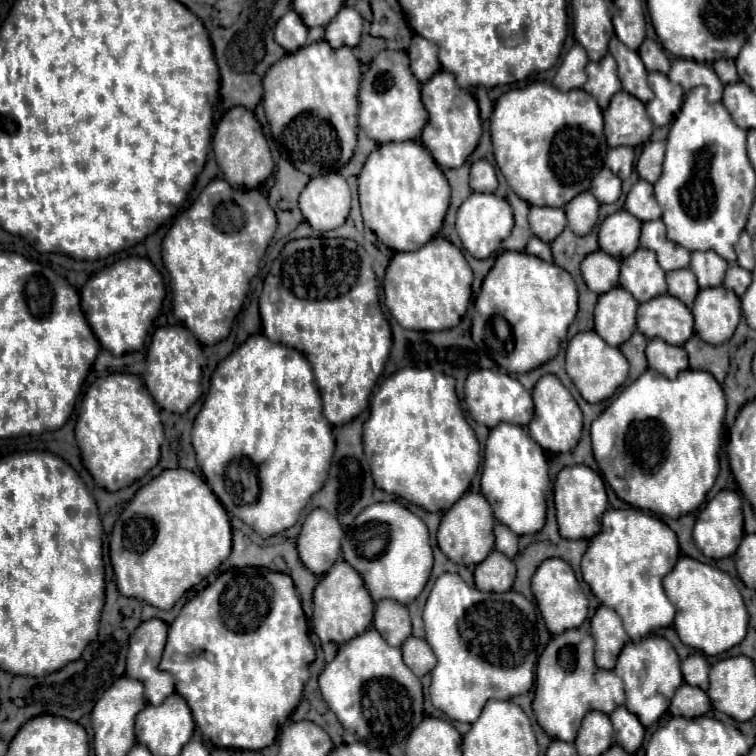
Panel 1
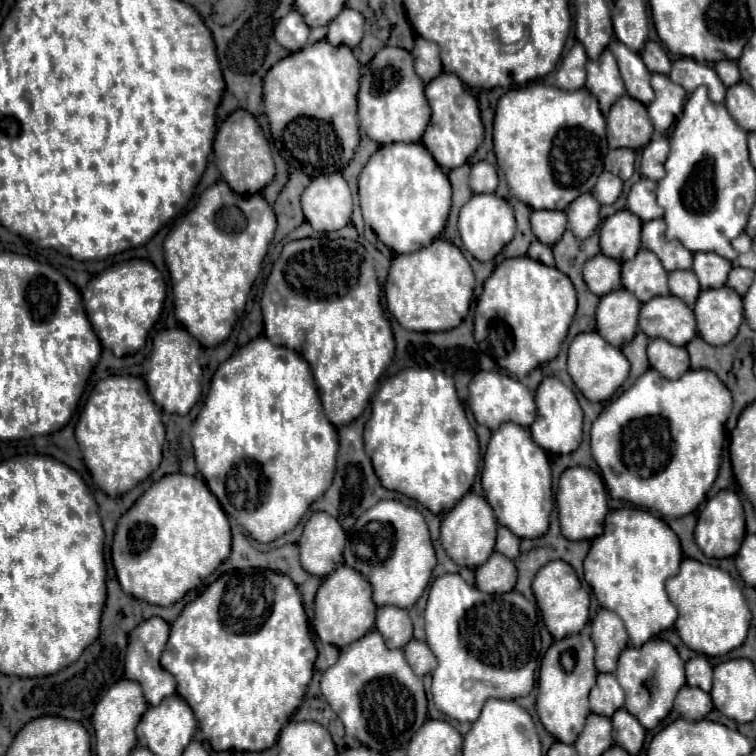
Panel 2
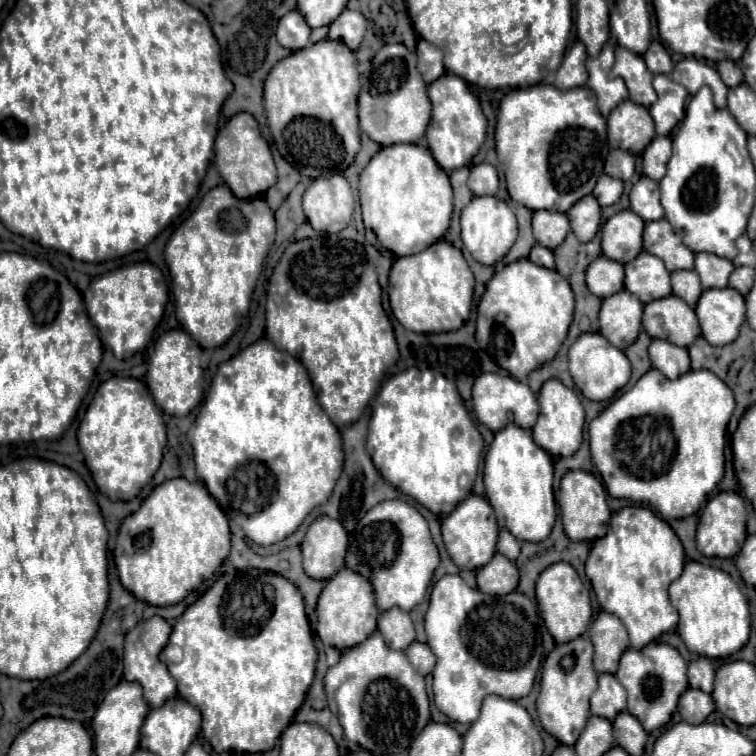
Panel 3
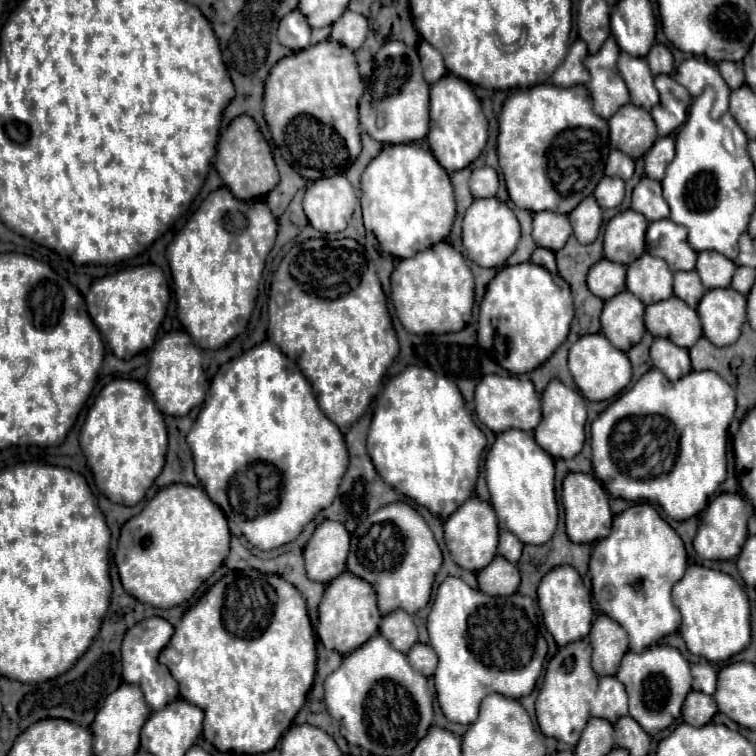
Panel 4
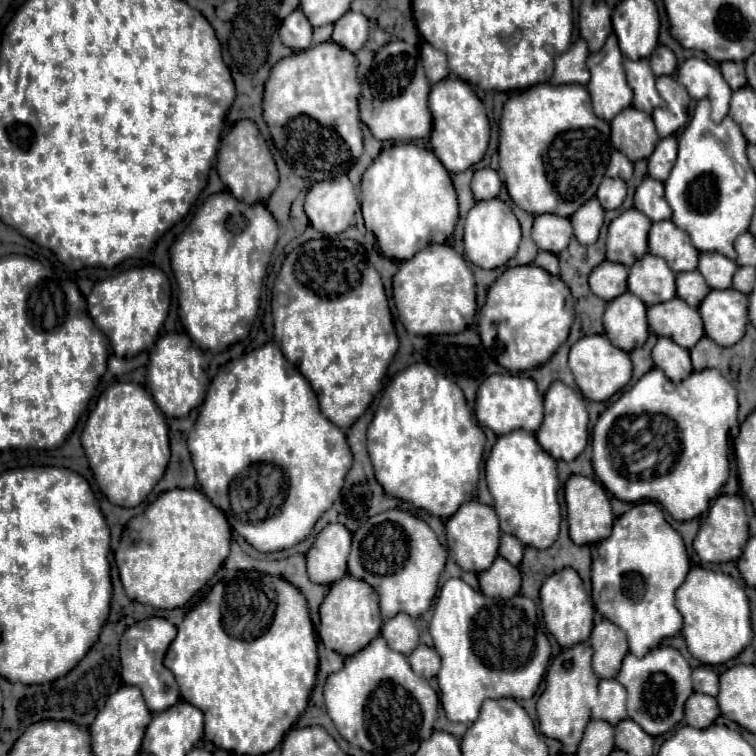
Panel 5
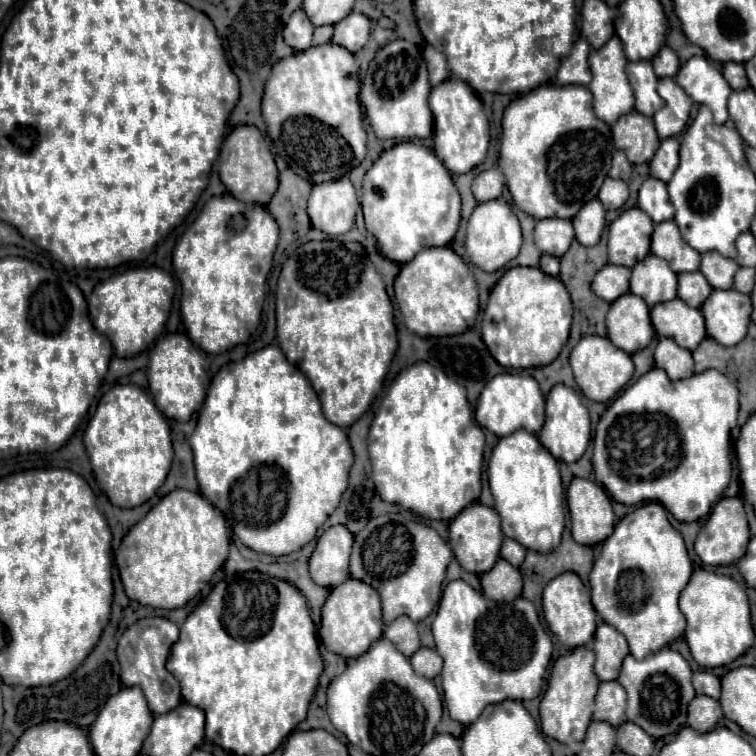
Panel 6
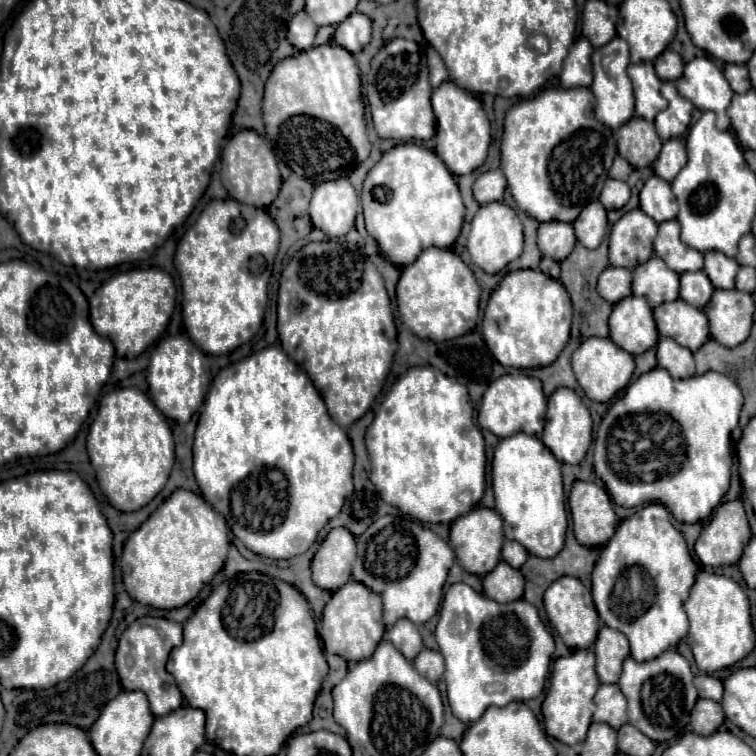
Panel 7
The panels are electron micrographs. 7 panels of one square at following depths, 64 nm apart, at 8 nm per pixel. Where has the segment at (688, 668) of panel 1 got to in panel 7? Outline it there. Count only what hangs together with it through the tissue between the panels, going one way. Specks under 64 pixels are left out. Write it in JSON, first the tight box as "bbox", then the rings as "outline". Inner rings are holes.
{"bbox":[694,674,722,702],"outline":[[[702,674],[702,676],[694,678],[694,684],[696,684],[700,698],[710,698],[710,700],[716,700],[716,702],[722,700],[722,682],[718,678]]]}

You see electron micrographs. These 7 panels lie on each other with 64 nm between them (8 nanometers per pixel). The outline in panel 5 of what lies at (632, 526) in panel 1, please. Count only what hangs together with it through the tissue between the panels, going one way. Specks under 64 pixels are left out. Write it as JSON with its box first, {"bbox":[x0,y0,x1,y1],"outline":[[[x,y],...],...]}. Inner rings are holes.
{"bbox":[592,502,690,658],"outline":[[[654,502],[636,504],[626,514],[622,514],[608,540],[602,540],[594,550],[592,560],[592,600],[596,610],[624,630],[628,636],[630,654],[636,658],[646,656],[664,638],[672,638],[682,630],[682,614],[674,604],[674,594],[686,580],[690,572],[690,560],[682,542],[682,536],[666,522],[664,512]],[[624,572],[640,572],[648,592],[640,600],[628,600],[620,592],[620,580]]]}

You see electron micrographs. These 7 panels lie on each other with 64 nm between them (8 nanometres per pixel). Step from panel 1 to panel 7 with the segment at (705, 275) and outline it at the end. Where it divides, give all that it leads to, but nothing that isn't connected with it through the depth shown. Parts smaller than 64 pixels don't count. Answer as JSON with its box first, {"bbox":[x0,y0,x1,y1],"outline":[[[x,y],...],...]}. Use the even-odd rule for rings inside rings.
{"bbox":[704,252,738,288],"outline":[[[722,252],[704,254],[704,272],[712,280],[712,284],[716,284],[716,288],[734,288],[738,268],[738,262],[734,258],[724,256]]]}

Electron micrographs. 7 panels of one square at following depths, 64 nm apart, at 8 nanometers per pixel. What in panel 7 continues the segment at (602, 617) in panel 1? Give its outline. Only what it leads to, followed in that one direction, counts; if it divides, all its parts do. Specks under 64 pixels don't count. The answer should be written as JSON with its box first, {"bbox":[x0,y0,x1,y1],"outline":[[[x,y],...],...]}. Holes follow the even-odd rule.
{"bbox":[596,626,630,684],"outline":[[[602,626],[596,640],[596,672],[602,684],[616,684],[622,674],[622,662],[630,654],[628,640],[622,632]]]}

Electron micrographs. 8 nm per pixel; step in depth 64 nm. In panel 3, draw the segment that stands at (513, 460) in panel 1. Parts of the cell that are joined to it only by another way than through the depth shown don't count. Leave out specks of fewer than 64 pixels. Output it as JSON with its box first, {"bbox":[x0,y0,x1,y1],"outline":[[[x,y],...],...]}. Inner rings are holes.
{"bbox":[484,424,556,542],"outline":[[[508,424],[508,428],[496,432],[494,442],[490,444],[486,458],[484,458],[484,486],[486,486],[488,502],[492,504],[492,508],[496,512],[500,528],[508,528],[518,540],[526,540],[526,542],[546,540],[556,522],[556,502],[554,502],[552,478],[554,478],[552,458],[532,440],[530,430],[522,430],[522,428],[516,428],[516,424]]]}

